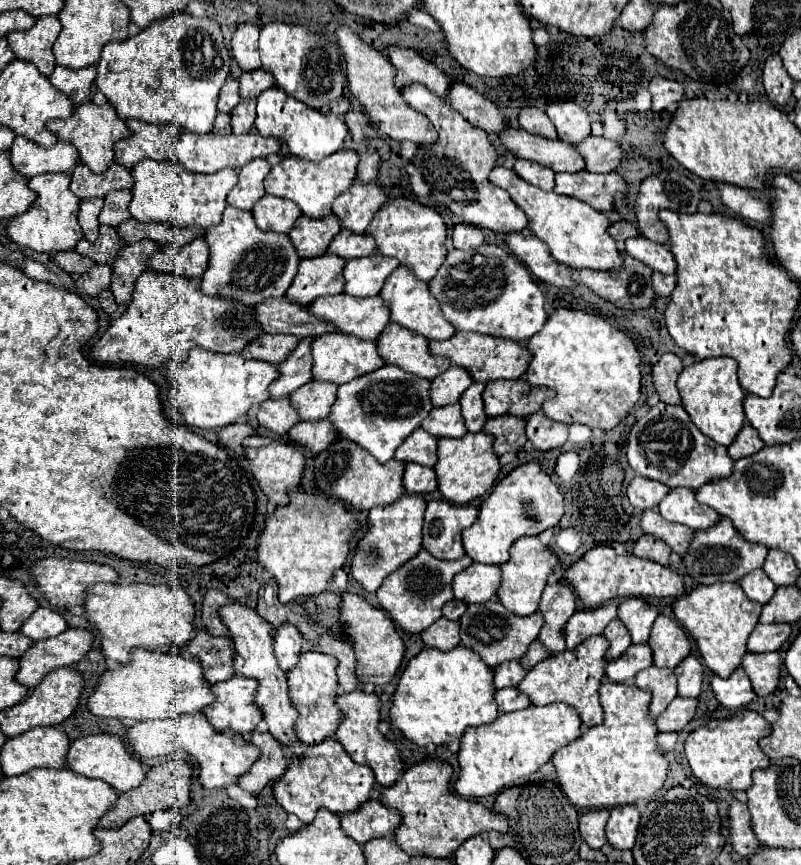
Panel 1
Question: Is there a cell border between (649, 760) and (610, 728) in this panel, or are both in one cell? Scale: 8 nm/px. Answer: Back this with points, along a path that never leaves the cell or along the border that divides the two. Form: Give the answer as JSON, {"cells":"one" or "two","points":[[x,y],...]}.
{"cells":"one","points":[[629,752]]}

